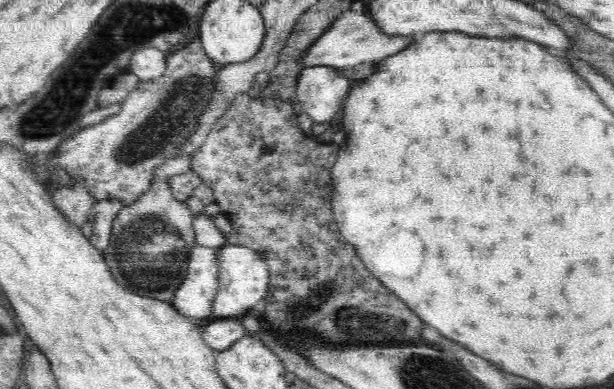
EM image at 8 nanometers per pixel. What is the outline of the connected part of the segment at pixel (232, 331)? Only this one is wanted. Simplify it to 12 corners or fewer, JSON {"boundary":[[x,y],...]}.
{"boundary":[[240,318],[213,320],[205,343],[223,351],[247,335]]}

